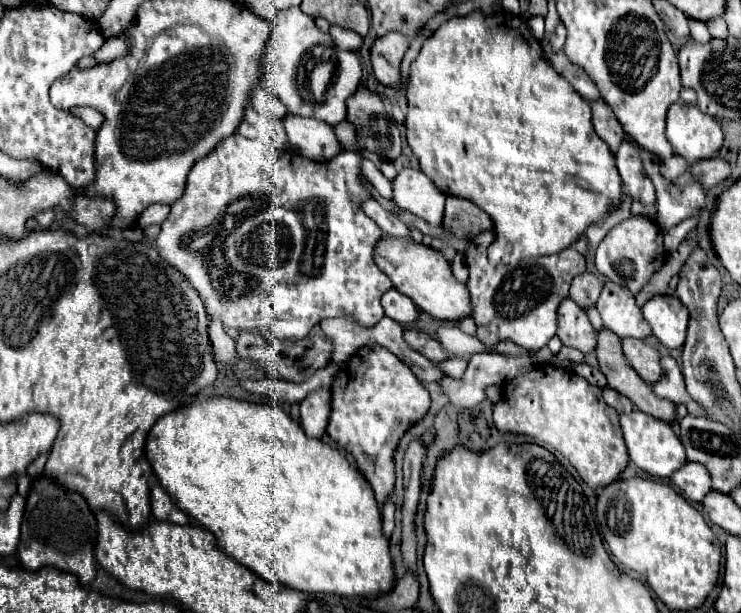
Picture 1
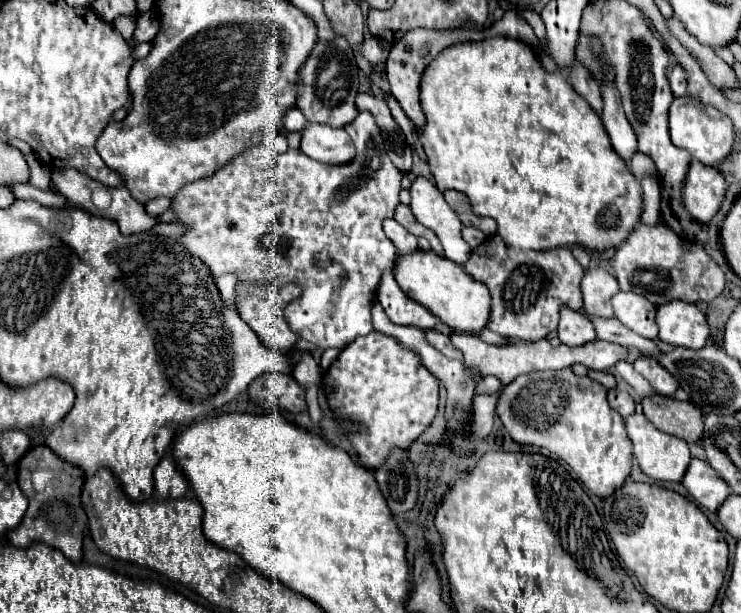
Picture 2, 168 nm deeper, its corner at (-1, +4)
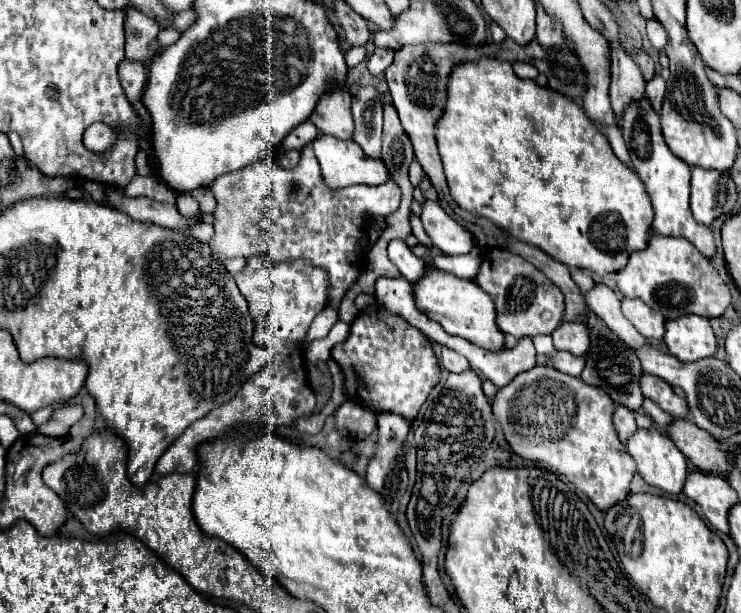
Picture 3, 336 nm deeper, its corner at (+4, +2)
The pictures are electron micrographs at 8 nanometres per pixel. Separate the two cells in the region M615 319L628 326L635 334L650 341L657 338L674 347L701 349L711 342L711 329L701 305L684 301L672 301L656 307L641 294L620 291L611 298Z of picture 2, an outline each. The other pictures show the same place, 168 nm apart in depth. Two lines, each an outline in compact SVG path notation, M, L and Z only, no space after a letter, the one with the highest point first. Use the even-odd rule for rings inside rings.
M620 291L611 298L615 319L628 326L635 334L650 341L657 339L657 307L641 294Z
M672 301L657 307L657 338L674 347L701 349L711 342L711 329L701 305Z

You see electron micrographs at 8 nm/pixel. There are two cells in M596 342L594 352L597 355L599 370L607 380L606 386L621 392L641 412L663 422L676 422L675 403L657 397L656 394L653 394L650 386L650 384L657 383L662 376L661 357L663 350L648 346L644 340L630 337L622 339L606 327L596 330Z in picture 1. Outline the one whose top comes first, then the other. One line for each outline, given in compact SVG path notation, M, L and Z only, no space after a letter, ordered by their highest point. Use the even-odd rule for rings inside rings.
M601 328L596 330L596 348L594 349L595 355L597 355L597 362L599 370L605 376L607 380L606 386L613 387L617 392L621 392L625 397L629 398L629 401L633 403L634 407L641 412L645 412L660 421L667 423L674 423L675 420L675 403L657 397L653 394L650 384L641 379L641 376L635 372L635 369L629 365L627 359L622 350L622 338L618 334L614 334L610 328Z
M630 337L622 339L622 350L625 359L642 380L648 384L654 384L660 380L663 350L648 346L644 340Z

